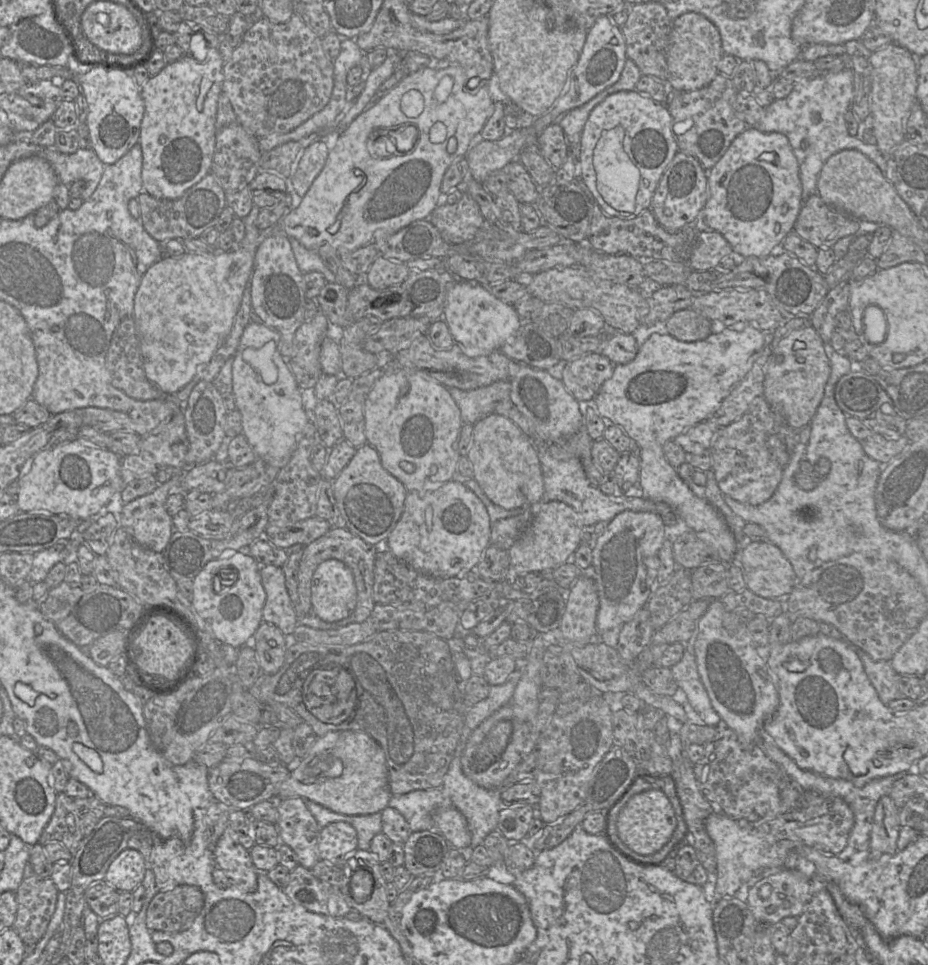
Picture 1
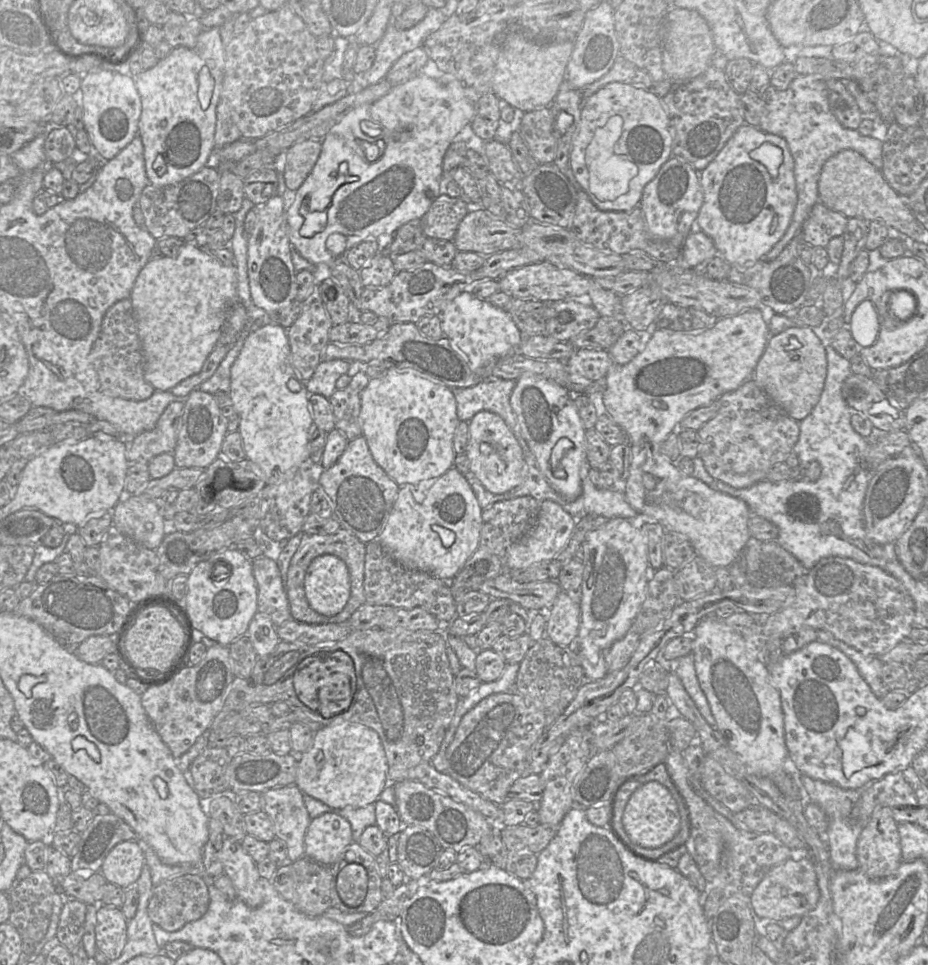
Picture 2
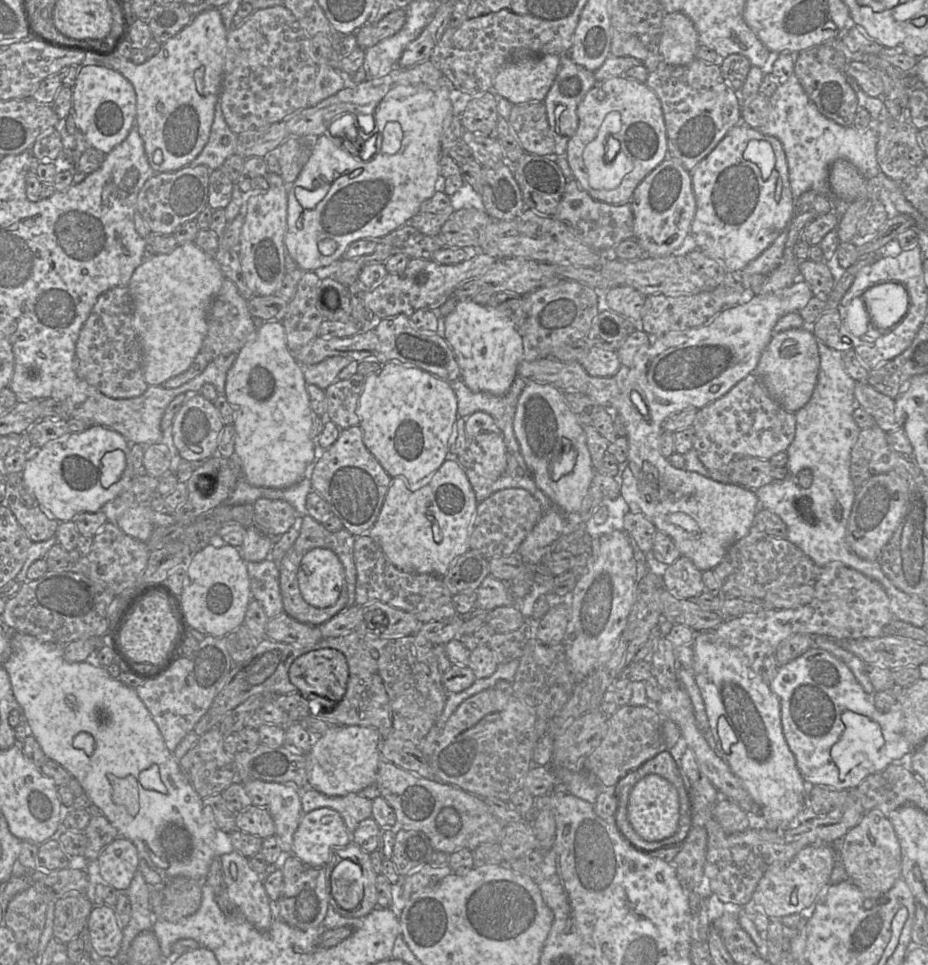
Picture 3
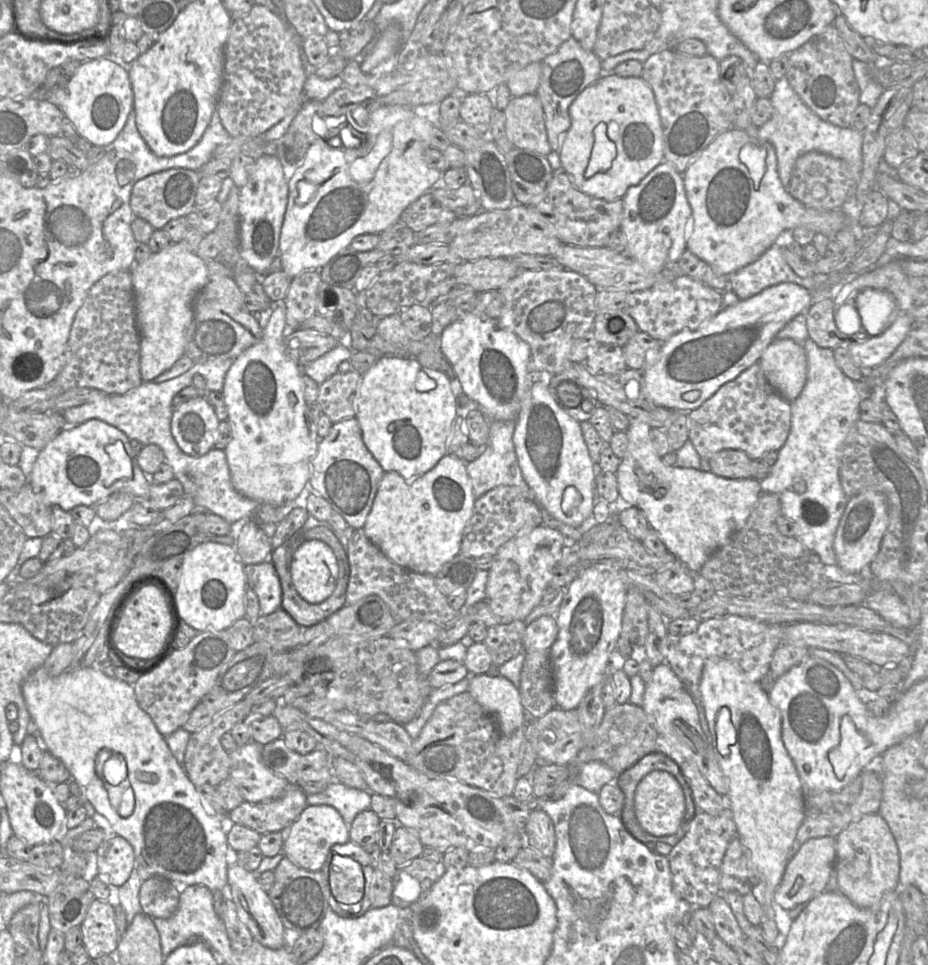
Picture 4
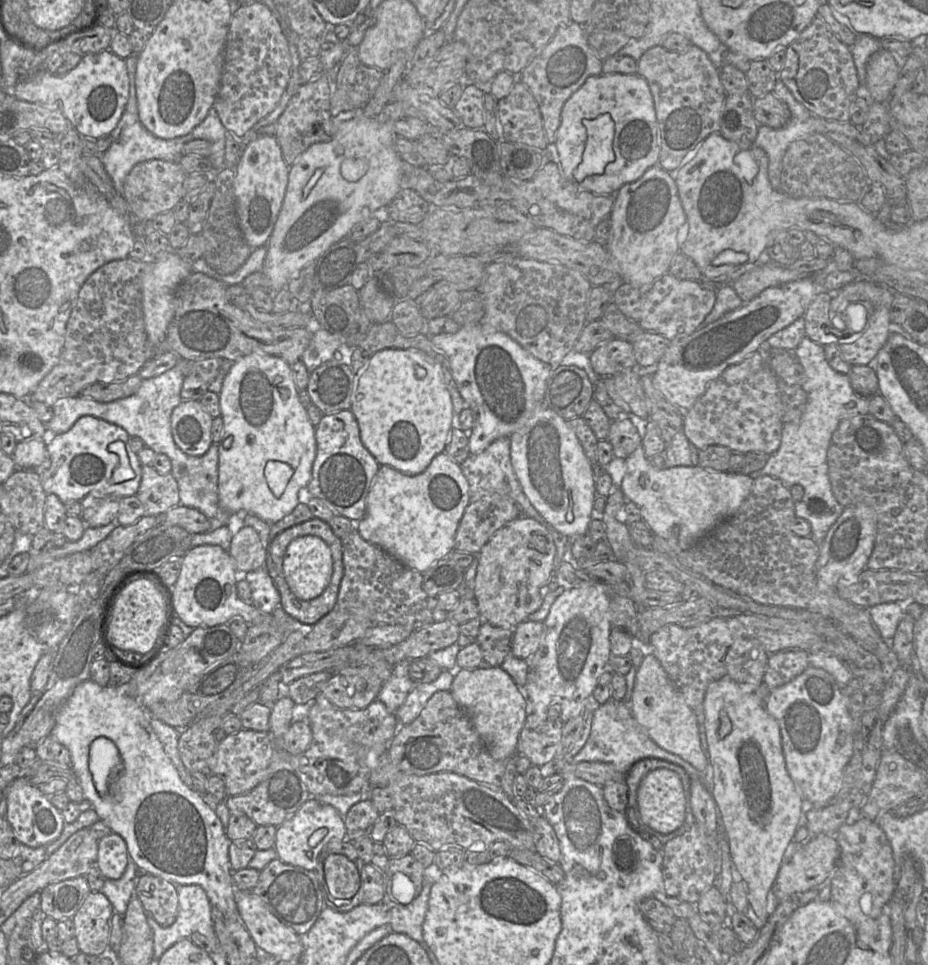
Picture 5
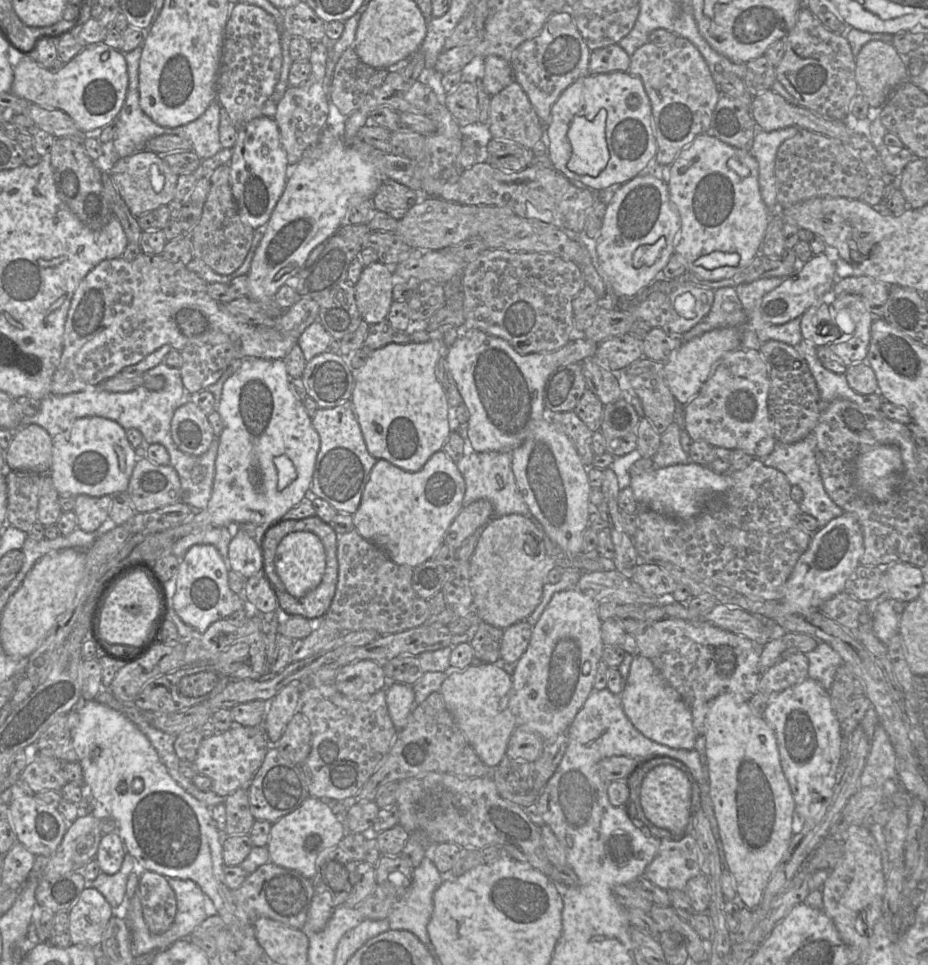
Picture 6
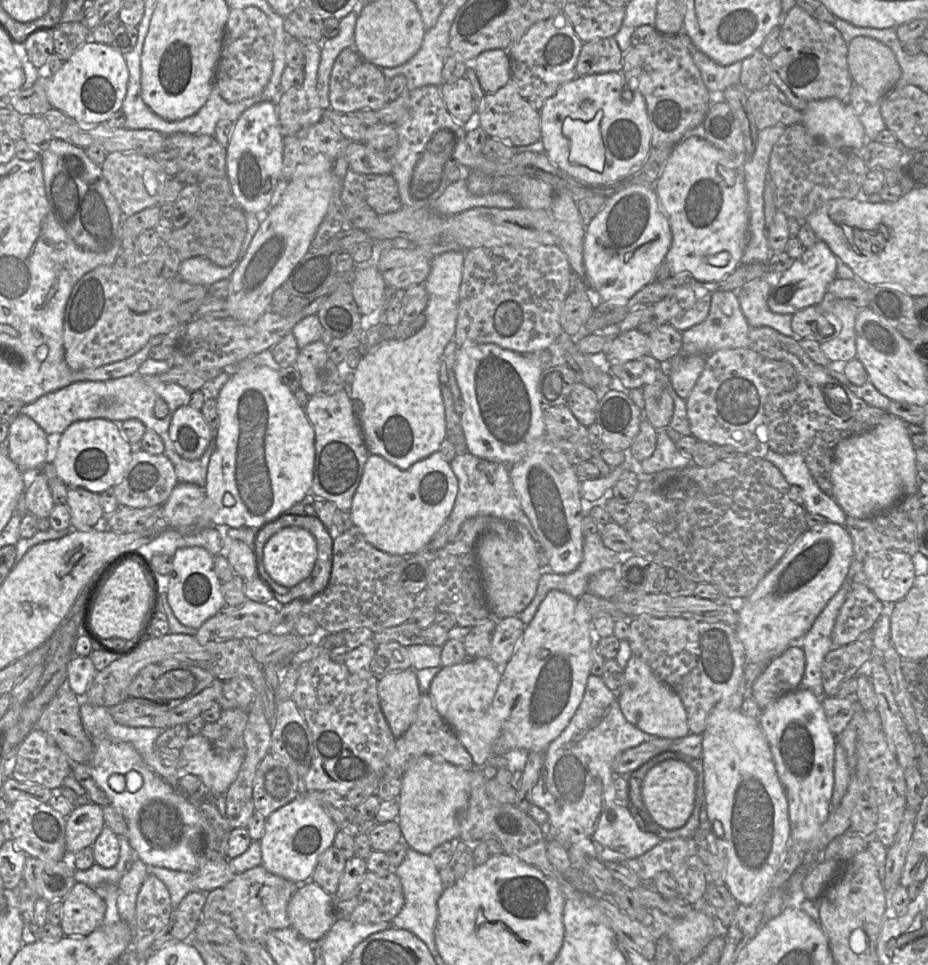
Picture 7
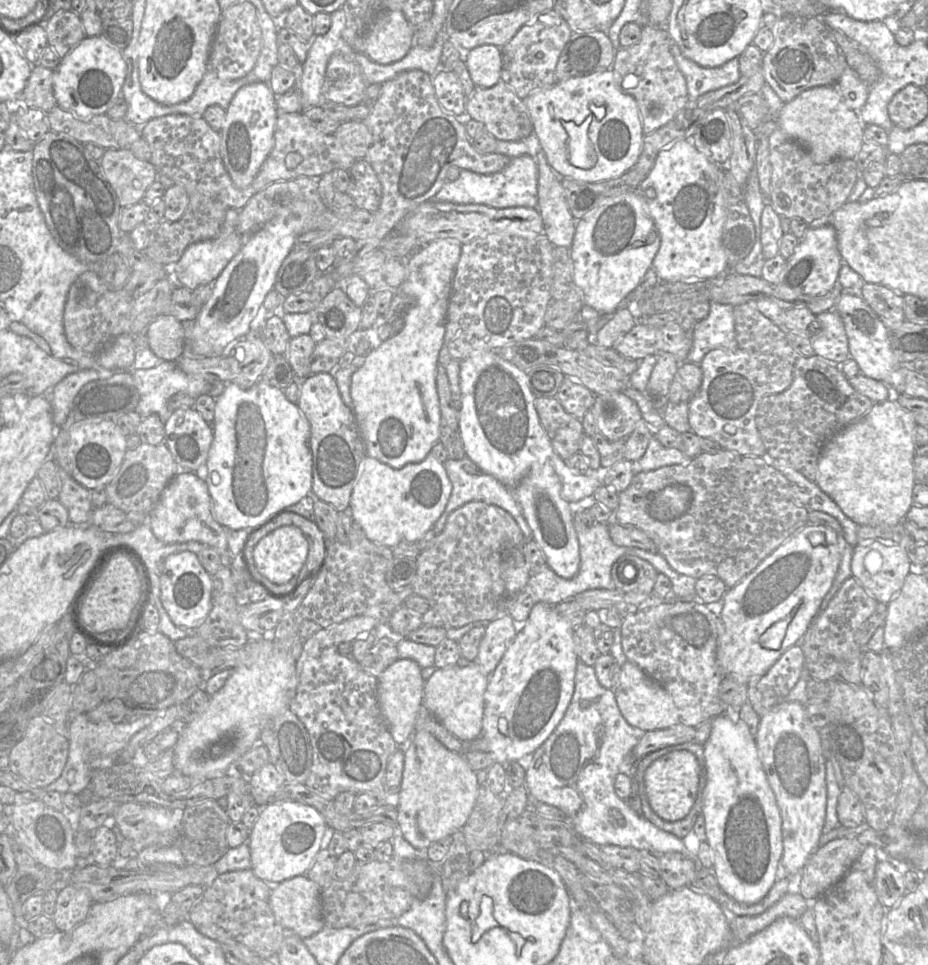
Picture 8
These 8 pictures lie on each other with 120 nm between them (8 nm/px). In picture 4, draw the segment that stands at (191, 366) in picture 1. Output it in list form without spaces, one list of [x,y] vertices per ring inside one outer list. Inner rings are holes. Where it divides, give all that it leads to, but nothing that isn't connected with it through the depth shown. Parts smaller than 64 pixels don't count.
[[[170,243],[158,253],[151,253],[142,263],[131,268],[135,295],[136,325],[140,342],[140,374],[143,381],[153,379],[169,370],[185,354],[186,333],[193,318],[193,304],[207,284],[209,271],[206,262],[183,243]]]

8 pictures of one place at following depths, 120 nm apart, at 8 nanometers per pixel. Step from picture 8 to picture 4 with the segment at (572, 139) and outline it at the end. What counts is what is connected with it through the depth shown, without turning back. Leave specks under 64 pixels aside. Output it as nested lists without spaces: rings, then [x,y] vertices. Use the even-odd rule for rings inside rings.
[[[600,122],[593,130],[594,145],[585,171],[585,177],[590,178],[598,172],[607,171],[616,157],[615,143],[607,136],[607,124]]]

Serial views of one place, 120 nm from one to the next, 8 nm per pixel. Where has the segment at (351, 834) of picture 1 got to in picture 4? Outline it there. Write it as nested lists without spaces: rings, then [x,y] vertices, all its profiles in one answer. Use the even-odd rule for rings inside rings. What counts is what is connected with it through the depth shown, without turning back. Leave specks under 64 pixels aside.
[[[308,805],[292,823],[290,828],[283,830],[285,840],[282,853],[294,864],[310,870],[322,869],[326,857],[335,844],[345,844],[350,841],[349,828],[340,813],[329,805]]]

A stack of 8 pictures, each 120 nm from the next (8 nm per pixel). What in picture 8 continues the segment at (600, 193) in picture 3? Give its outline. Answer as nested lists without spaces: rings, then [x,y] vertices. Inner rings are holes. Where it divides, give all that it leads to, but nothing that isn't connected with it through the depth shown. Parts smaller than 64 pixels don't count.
[[[609,68],[609,69],[606,69],[606,70],[603,70],[603,71],[594,72],[594,73],[591,73],[591,74],[586,75],[586,76],[577,76],[577,77],[569,78],[569,79],[564,80],[564,81],[558,81],[553,86],[548,87],[548,88],[544,88],[544,89],[541,89],[541,90],[537,90],[537,91],[531,93],[530,95],[528,95],[525,99],[521,99],[521,100],[523,100],[524,104],[526,105],[526,107],[528,109],[530,119],[531,119],[532,125],[533,125],[534,134],[536,135],[536,137],[539,141],[539,144],[542,148],[543,153],[545,154],[547,162],[551,166],[553,171],[559,177],[567,177],[567,178],[570,178],[570,179],[573,179],[573,180],[579,181],[579,182],[590,182],[590,183],[601,182],[601,181],[605,181],[605,180],[611,180],[611,179],[619,178],[624,173],[626,173],[627,171],[632,169],[635,166],[635,164],[637,163],[638,158],[640,156],[640,153],[642,151],[643,138],[644,138],[643,127],[642,127],[641,118],[640,118],[640,111],[639,111],[637,102],[634,99],[634,97],[620,91],[619,87],[616,84],[615,74],[614,74],[614,71],[612,70],[612,68]],[[591,102],[594,102],[597,106],[603,105],[606,109],[606,113],[605,113],[605,116],[601,120],[594,118],[589,125],[588,138],[589,138],[590,144],[591,144],[592,149],[593,149],[594,154],[595,154],[595,164],[592,168],[582,168],[582,167],[578,167],[578,166],[573,165],[567,159],[567,144],[568,144],[569,137],[568,137],[568,133],[566,132],[566,130],[564,129],[564,127],[561,124],[561,120],[572,121],[575,124],[583,123],[583,121],[587,118],[587,115],[591,114],[591,111],[589,109],[589,104]]]

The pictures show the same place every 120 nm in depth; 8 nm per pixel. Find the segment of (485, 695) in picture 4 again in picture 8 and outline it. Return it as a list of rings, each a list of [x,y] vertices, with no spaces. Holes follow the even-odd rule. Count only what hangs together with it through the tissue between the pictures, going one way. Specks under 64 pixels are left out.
[[[475,661],[466,667],[455,664],[438,668],[427,681],[424,681],[422,705],[459,741],[474,740],[482,731],[484,693],[488,678]]]

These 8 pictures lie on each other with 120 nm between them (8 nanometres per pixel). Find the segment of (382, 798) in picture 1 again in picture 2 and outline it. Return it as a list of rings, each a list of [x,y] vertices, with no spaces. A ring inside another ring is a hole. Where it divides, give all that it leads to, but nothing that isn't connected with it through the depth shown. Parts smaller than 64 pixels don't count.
[[[345,722],[319,729],[299,762],[295,785],[312,798],[334,808],[374,804],[387,787],[388,763],[378,734],[359,723]]]

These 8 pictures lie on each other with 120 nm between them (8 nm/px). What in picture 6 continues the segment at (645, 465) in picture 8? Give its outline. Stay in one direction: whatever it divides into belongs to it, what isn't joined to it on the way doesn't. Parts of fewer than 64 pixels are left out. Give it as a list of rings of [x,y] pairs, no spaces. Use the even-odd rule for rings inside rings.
[[[673,422],[666,431],[661,434],[660,447],[652,457],[654,469],[690,462],[688,455],[682,449],[680,433],[680,426]]]

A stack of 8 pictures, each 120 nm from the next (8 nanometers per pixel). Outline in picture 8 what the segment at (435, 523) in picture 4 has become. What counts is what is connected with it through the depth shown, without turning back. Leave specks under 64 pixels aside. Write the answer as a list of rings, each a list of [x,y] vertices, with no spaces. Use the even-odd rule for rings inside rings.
[[[431,454],[419,463],[394,469],[366,455],[350,497],[350,515],[375,544],[392,548],[399,543],[416,543],[439,519],[452,492],[443,463]]]

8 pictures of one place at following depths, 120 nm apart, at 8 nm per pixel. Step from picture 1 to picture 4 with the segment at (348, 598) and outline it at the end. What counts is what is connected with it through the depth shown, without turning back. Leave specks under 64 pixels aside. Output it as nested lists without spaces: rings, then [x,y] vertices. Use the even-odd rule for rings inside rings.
[[[307,540],[294,552],[290,574],[298,595],[309,604],[320,604],[335,589],[338,563],[328,545]]]

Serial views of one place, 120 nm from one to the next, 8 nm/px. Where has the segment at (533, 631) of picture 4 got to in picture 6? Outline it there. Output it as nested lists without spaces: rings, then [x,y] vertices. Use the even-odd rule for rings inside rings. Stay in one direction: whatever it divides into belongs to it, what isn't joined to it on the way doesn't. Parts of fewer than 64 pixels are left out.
[[[526,620],[517,622],[503,630],[500,645],[501,663],[516,664],[527,650],[532,630],[533,626]]]

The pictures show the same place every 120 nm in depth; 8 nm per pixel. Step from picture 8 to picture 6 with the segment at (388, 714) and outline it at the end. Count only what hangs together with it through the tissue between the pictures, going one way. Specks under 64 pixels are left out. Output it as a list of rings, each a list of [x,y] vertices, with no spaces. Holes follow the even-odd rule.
[[[394,682],[385,687],[386,702],[390,718],[399,731],[409,721],[409,717],[415,707],[413,686],[401,682]]]

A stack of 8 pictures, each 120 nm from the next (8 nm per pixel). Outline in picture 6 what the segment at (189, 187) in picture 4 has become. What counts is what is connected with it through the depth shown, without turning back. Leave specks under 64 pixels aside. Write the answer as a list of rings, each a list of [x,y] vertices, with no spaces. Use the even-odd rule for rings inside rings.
[[[142,150],[118,158],[110,167],[109,173],[131,214],[136,218],[160,206],[167,206],[174,199],[178,174],[164,161],[162,155],[155,152]]]

